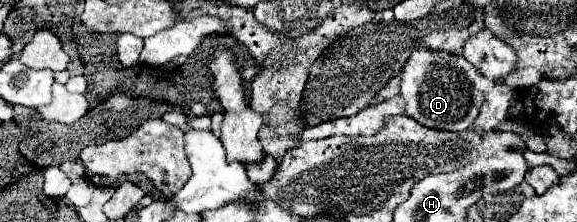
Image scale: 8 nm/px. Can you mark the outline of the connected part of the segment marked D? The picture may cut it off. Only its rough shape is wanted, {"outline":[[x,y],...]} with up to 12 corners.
{"outline":[[410,55],[404,115],[466,131],[492,85],[462,55]]}

